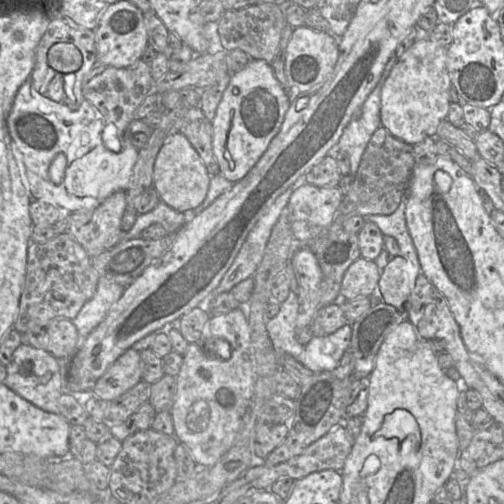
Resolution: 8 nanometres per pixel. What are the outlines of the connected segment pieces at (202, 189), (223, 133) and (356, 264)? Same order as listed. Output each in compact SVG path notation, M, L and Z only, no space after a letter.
M178 132L166 139L156 157L152 181L161 201L178 212L191 214L205 199L210 178L199 154L182 133Z
M251 59L243 69L231 74L212 120L212 150L220 175L232 183L241 180L279 132L289 106L288 92L275 77L271 64L266 61Z
M359 257L346 270L340 289L341 301L373 297L377 293L380 272L375 261Z

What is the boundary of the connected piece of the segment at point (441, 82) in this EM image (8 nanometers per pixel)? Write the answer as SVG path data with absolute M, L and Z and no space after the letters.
M428 35L420 37L399 58L383 84L380 97L381 125L409 145L433 137L447 118L452 88L447 70L447 49L428 39Z

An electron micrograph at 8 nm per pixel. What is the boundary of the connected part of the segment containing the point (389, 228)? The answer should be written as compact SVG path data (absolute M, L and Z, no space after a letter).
M406 197L390 215L370 215L369 220L375 223L384 236L393 237L399 246L402 256L410 260L414 267L420 267L418 255L408 232L405 218Z

